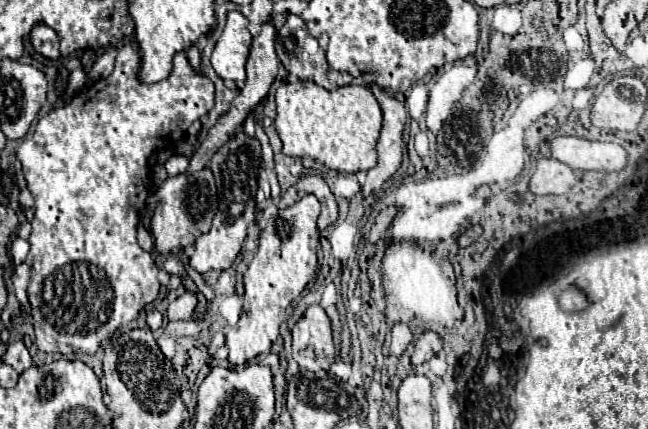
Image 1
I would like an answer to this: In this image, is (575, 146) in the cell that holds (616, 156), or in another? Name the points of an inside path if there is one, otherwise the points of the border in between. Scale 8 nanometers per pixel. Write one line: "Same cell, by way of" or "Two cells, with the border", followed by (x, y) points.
Same cell, by way of (595, 152)

